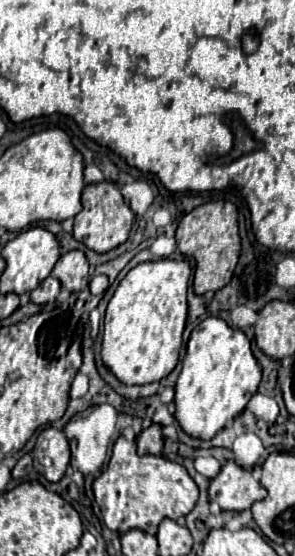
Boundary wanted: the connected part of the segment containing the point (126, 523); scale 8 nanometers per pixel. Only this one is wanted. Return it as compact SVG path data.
M123 436L113 444L109 466L93 482L93 492L105 526L119 534L125 534L131 528L157 534L157 526L163 518L177 520L179 516L187 516L199 496L197 484L181 464L163 456L139 456L135 442L129 442Z

